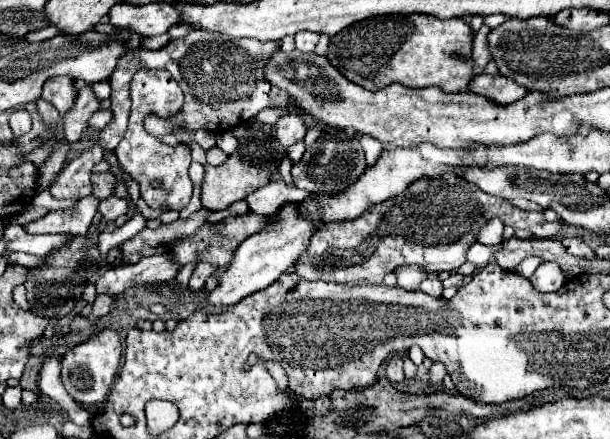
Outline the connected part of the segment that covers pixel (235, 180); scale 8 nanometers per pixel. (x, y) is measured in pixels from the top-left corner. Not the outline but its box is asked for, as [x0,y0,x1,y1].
[173,123,286,211]

